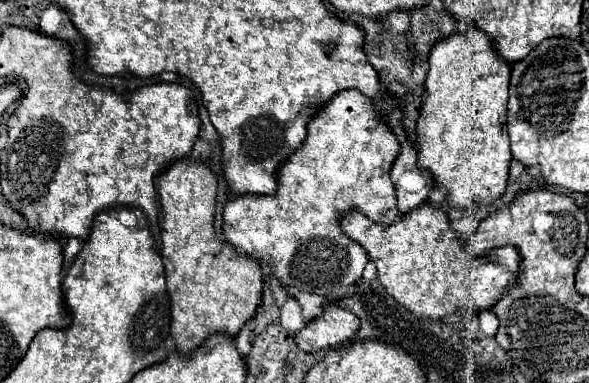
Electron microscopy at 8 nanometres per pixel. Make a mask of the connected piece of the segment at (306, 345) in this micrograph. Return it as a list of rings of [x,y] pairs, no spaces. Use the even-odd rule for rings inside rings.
[[[338,304],[324,306],[324,312],[314,320],[306,322],[294,336],[294,342],[304,352],[318,352],[322,348],[332,348],[334,344],[344,344],[358,330],[360,320],[340,308]]]

